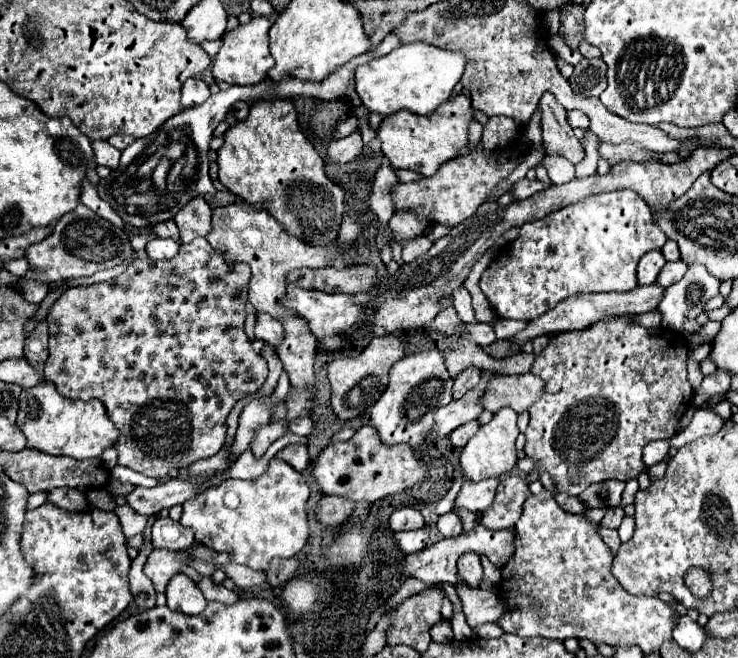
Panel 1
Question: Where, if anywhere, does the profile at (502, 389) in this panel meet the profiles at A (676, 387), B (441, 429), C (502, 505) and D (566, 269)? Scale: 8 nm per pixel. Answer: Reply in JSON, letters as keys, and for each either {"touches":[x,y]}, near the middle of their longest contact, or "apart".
{"A":{"touches":[542,388]},"B":{"touches":[483,391]},"C":"apart","D":"apart"}

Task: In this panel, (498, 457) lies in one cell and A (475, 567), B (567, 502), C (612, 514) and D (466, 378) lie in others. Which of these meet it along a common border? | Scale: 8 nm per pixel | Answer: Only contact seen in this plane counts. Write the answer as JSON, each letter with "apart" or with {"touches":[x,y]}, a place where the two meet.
{"A":"apart","B":"apart","C":"apart","D":"apart"}

